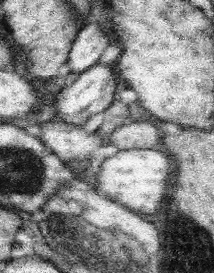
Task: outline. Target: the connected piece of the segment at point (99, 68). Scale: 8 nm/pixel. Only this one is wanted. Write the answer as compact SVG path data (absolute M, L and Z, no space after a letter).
M112 62L95 63L78 74L69 86L59 85L54 103L57 120L82 126L89 116L103 112L112 102L114 80Z

